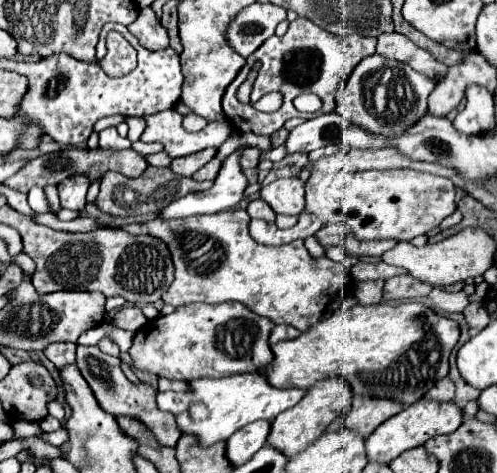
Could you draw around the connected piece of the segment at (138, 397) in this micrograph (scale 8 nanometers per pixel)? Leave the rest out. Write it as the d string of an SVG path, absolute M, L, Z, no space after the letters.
M79 345L77 347L77 367L81 369L83 377L87 379L89 387L93 389L99 405L111 413L113 417L119 417L119 415L133 415L137 419L141 419L157 437L157 441L161 445L167 445L167 447L175 447L175 443L179 441L181 433L177 429L177 423L175 423L175 417L171 413L165 413L165 411L159 411L157 409L157 403L155 403L155 389L145 385L145 383L131 383L125 373L121 371L121 359L119 357L111 357L107 353L103 353L97 345L93 347L85 347L85 345Z

